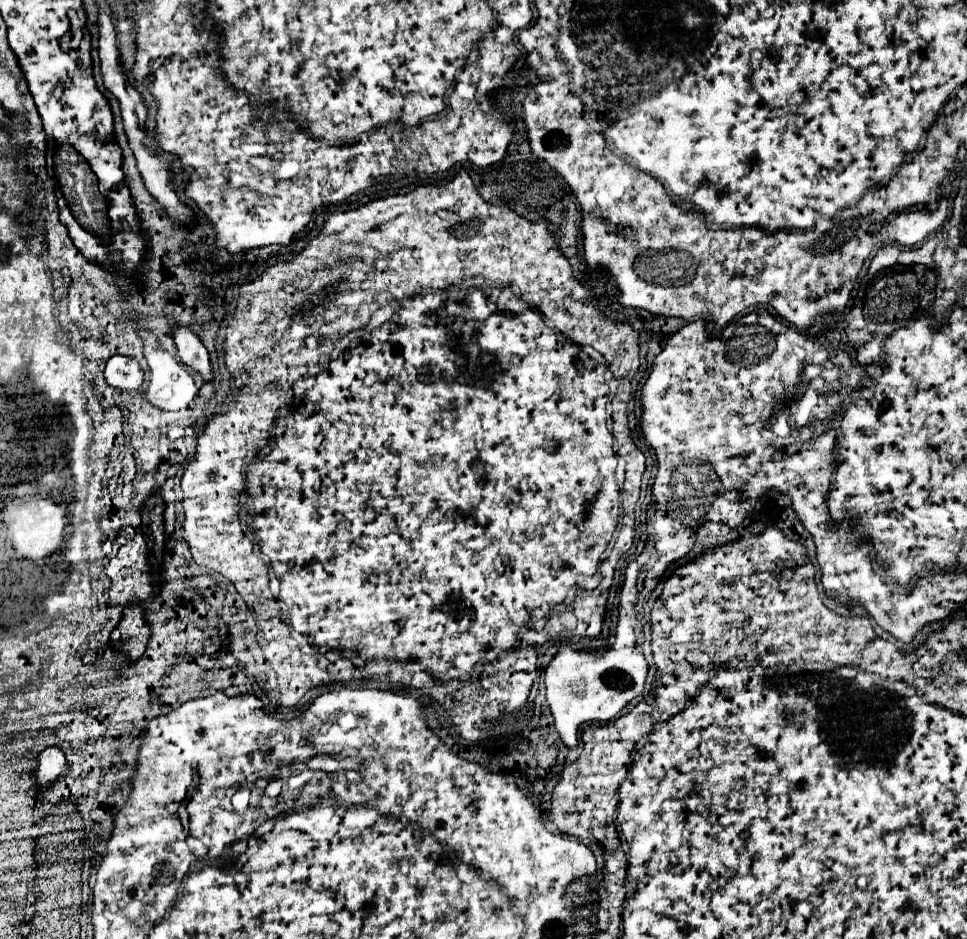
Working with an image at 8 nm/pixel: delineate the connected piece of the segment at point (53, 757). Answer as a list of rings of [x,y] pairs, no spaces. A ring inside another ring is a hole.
[[[57,747],[45,749],[39,755],[39,765],[37,765],[37,771],[35,771],[35,777],[41,785],[41,791],[45,791],[53,783],[53,779],[61,777],[67,769],[69,769],[69,765],[67,765],[61,749],[57,749]]]

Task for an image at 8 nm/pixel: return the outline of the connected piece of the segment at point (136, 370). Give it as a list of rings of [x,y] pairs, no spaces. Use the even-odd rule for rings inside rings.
[[[113,355],[105,367],[105,379],[117,389],[139,389],[143,383],[143,369],[133,357]]]

